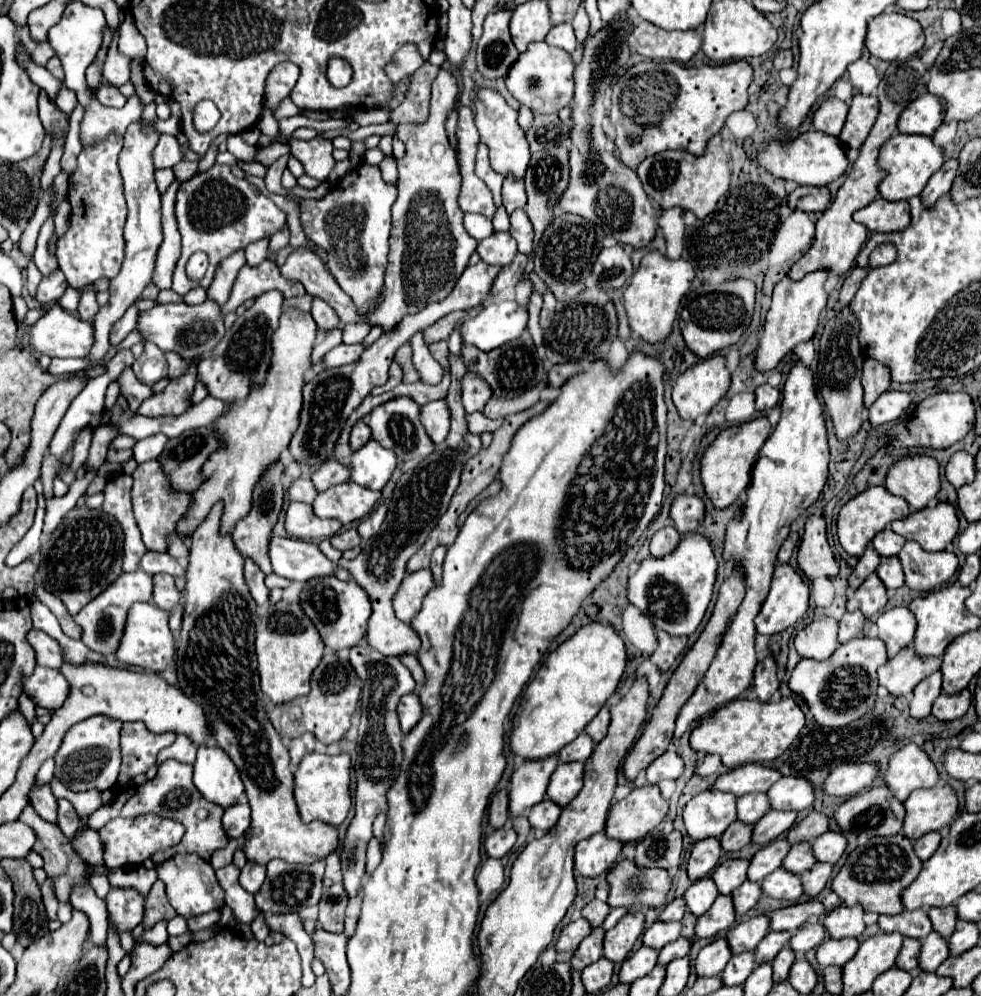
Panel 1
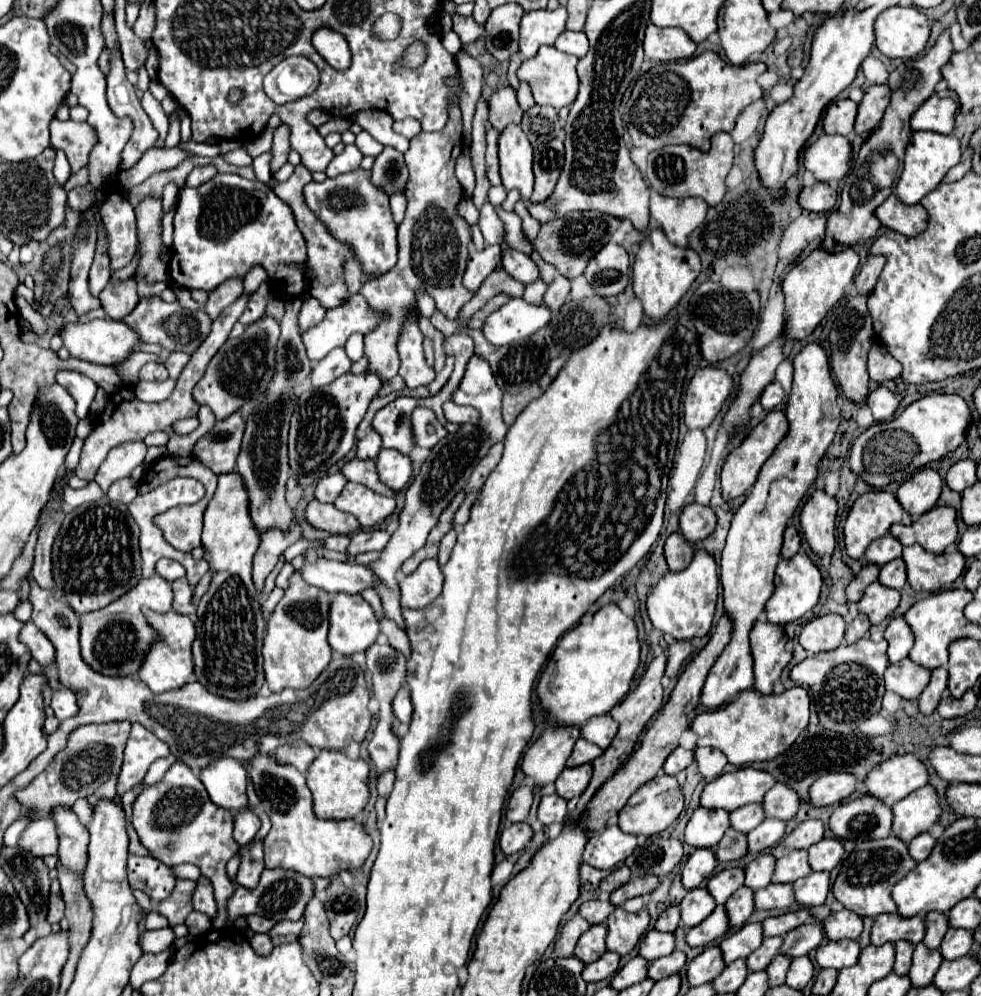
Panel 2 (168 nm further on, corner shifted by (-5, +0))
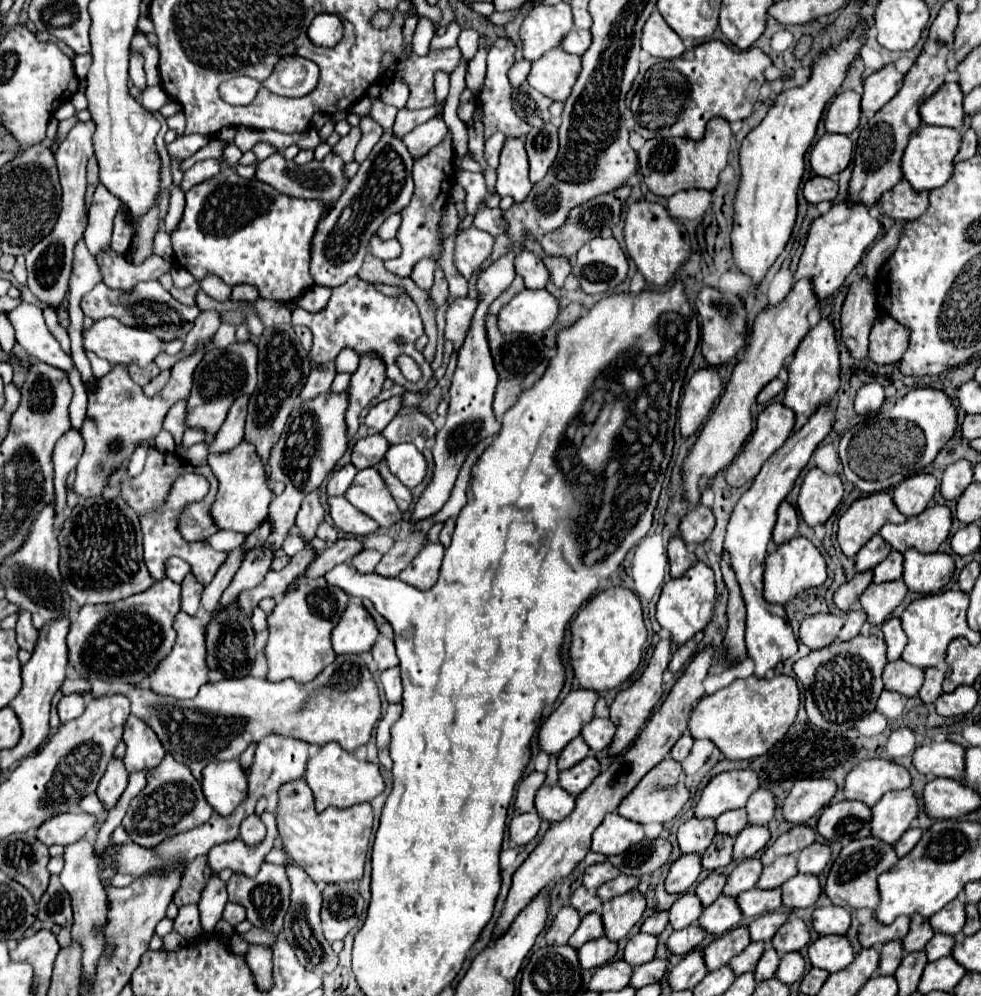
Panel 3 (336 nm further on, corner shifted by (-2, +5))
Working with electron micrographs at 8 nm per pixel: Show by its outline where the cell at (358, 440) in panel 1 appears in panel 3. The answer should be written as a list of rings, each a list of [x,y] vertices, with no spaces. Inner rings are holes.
[[[371,434],[355,442],[351,462],[357,470],[371,468],[371,466],[377,466],[385,458],[387,450],[389,450],[389,442],[381,434]]]

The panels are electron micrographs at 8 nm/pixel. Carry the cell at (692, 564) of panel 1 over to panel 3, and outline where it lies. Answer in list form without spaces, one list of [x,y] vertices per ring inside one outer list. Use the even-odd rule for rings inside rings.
[[[697,562],[695,566],[691,566],[685,572],[685,576],[681,576],[677,580],[669,580],[663,586],[661,598],[657,602],[657,622],[665,630],[669,630],[671,636],[673,636],[673,642],[677,646],[681,646],[711,622],[713,606],[715,606],[715,578],[713,578],[713,572],[703,562]]]

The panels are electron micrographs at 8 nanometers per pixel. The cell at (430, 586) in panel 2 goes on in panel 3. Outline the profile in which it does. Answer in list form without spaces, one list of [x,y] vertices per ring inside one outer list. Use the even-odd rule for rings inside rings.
[[[425,544],[425,548],[417,554],[417,558],[399,574],[399,578],[419,590],[429,590],[437,578],[439,578],[439,568],[443,560],[443,544]]]

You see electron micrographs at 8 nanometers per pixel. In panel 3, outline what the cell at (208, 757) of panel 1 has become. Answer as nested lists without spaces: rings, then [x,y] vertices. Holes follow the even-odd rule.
[[[239,760],[209,764],[203,770],[203,794],[219,816],[229,816],[247,796],[247,776]]]

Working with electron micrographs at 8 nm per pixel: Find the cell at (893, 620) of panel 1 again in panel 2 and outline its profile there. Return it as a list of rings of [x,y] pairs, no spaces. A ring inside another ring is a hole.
[[[894,617],[886,631],[884,639],[888,641],[888,659],[890,663],[898,663],[900,659],[908,657],[912,645],[914,645],[914,633],[904,617]]]

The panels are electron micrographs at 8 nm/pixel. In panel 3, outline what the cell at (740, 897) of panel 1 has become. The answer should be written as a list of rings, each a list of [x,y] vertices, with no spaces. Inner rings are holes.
[[[719,896],[711,906],[707,906],[703,910],[703,914],[697,920],[697,926],[701,930],[705,930],[707,934],[721,936],[721,934],[729,932],[731,928],[739,926],[741,920],[743,920],[743,916],[741,916],[741,910],[737,908],[735,898]]]

